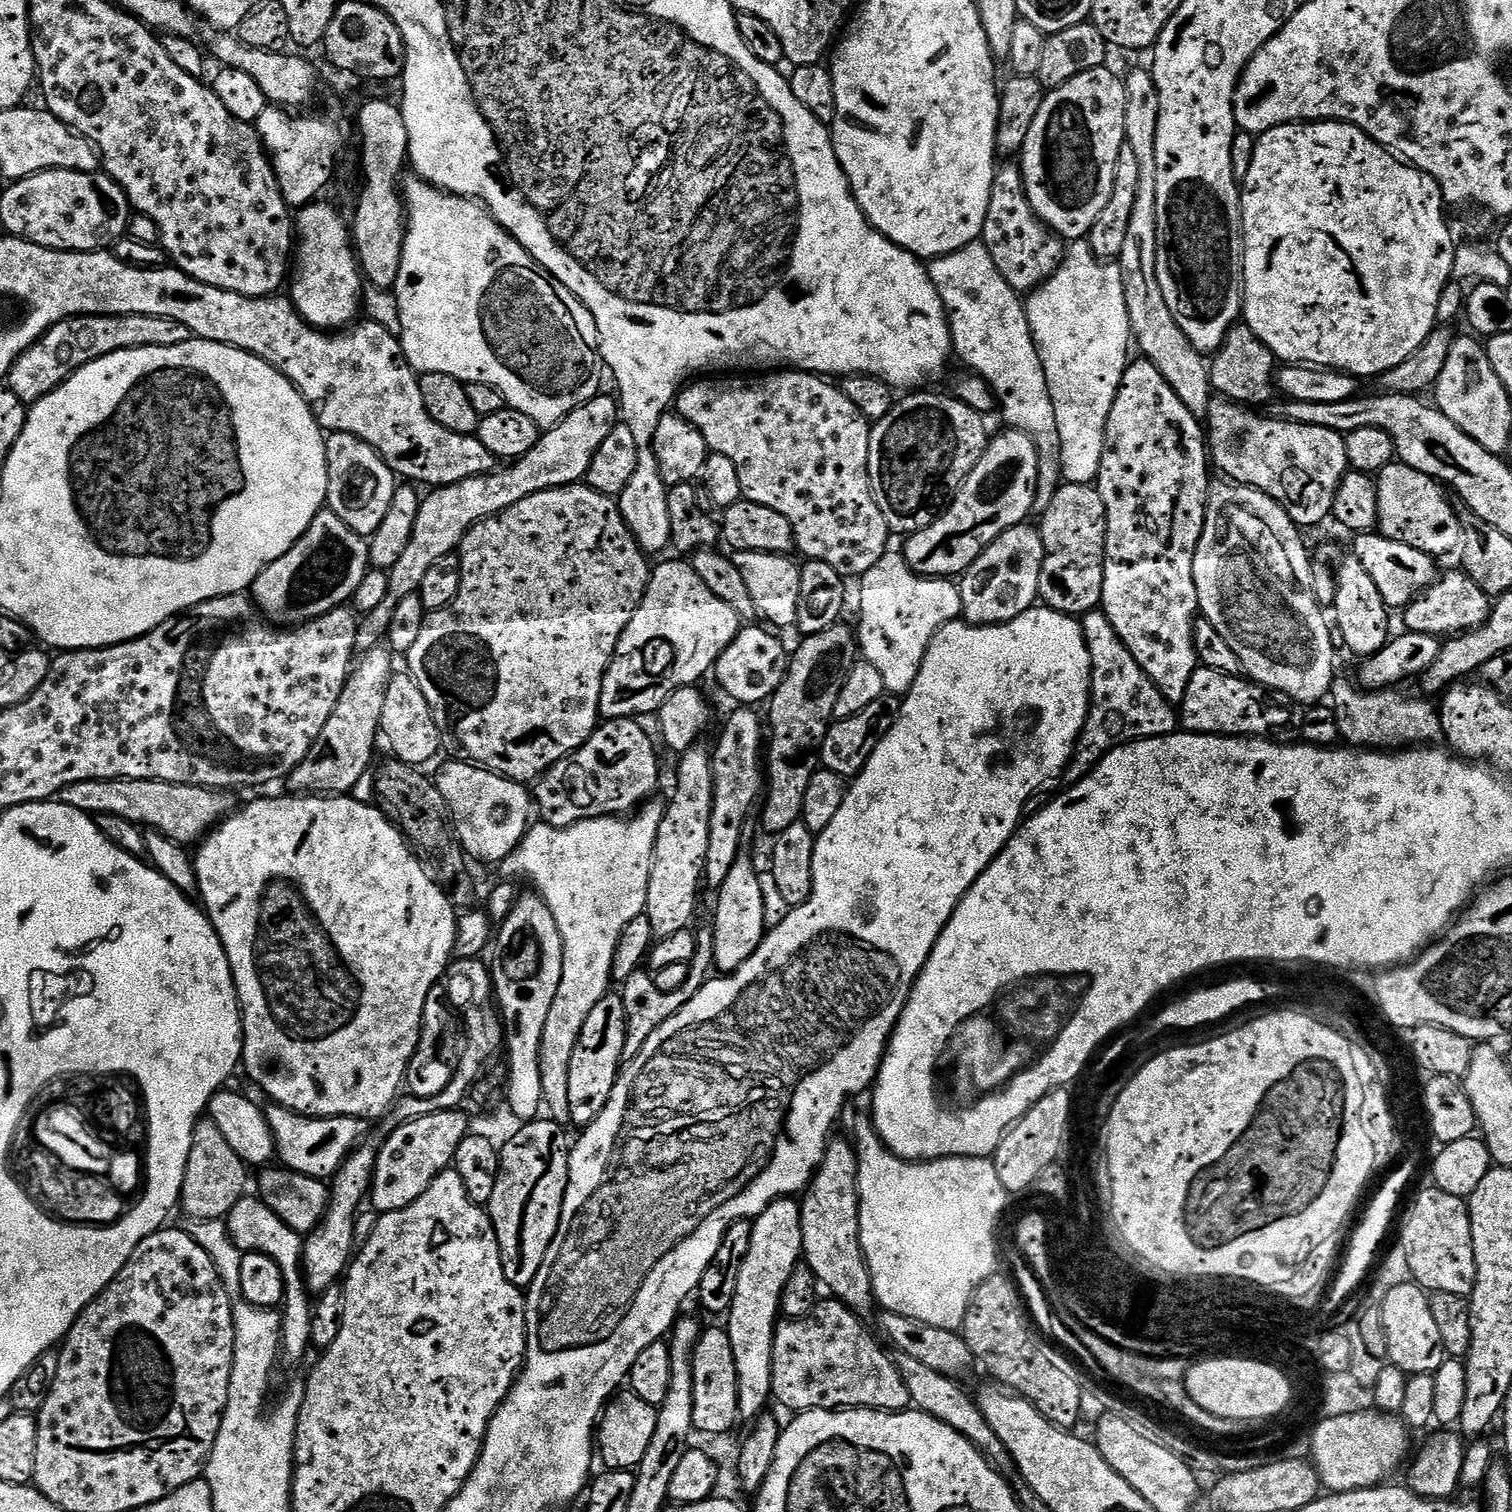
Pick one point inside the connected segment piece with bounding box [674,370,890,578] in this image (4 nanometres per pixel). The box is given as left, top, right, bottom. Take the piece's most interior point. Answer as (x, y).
(800, 446)

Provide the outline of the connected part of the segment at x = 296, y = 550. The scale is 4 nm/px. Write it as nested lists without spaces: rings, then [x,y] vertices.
[[[322,510],[310,522],[306,534],[298,538],[296,545],[282,558],[278,558],[270,566],[266,566],[258,574],[250,589],[251,599],[265,621],[276,626],[299,626],[333,612],[335,608],[347,605],[354,593],[358,590],[358,582],[370,570],[368,563],[368,540],[355,533],[350,526],[338,518],[338,514],[329,510]]]

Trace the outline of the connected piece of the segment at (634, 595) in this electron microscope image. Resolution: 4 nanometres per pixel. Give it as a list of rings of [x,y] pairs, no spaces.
[[[584,482],[567,484],[554,490],[542,490],[542,494],[530,494],[530,498],[522,498],[522,502],[510,506],[505,512],[500,512],[481,524],[475,524],[464,535],[458,555],[462,586],[458,586],[458,594],[452,604],[425,615],[422,631],[413,648],[406,653],[407,671],[418,682],[422,694],[426,694],[426,702],[430,702],[430,710],[440,731],[443,747],[447,751],[449,748],[455,759],[478,764],[507,780],[528,786],[550,771],[559,760],[578,751],[601,723],[600,699],[604,675],[626,626],[630,626],[630,618],[634,618],[634,610],[638,610],[644,591],[648,588],[649,557],[640,551],[639,544],[632,537],[632,531],[628,529],[620,513],[619,503],[611,496],[594,491]]]

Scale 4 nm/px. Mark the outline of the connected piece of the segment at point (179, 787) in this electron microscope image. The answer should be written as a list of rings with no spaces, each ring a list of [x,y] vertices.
[[[87,780],[63,788],[58,800],[66,806],[74,806],[74,810],[87,812],[93,818],[102,814],[118,814],[118,818],[126,818],[145,829],[160,832],[176,844],[192,846],[203,841],[209,831],[229,815],[233,805],[228,796],[231,795],[224,790],[161,780]]]

